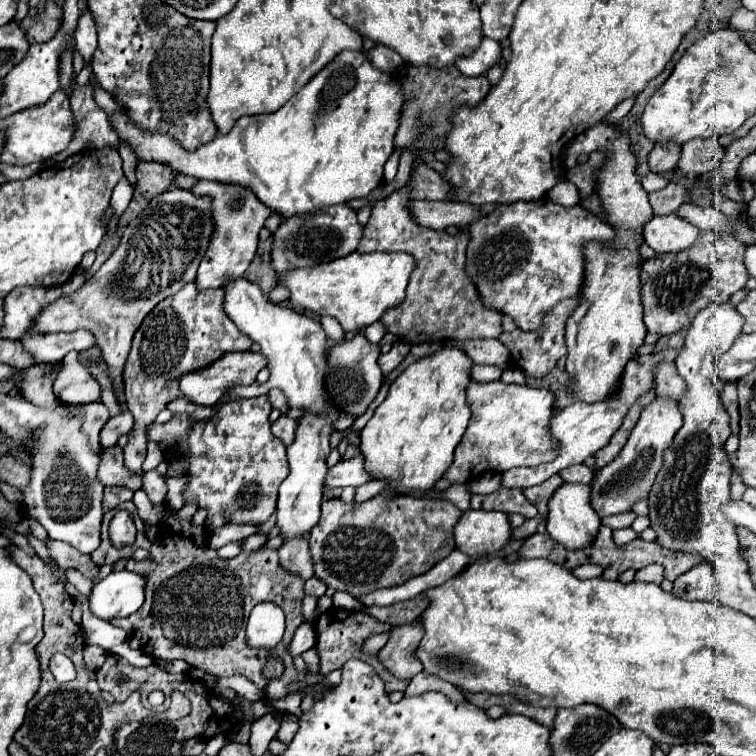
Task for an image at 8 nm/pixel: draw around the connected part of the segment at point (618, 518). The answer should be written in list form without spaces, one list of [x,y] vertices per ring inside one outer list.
[[[626,512],[603,518],[602,525],[609,526],[612,530],[622,529],[630,527],[635,519],[636,514],[634,512]]]

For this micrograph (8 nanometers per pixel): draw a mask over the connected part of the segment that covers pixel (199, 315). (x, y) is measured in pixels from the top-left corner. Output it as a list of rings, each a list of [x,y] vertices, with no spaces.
[[[189,282],[177,294],[159,302],[155,310],[151,310],[151,314],[147,314],[147,318],[135,332],[133,348],[123,370],[127,410],[135,418],[135,428],[129,432],[129,442],[123,448],[127,470],[131,470],[133,474],[143,472],[141,466],[147,448],[145,428],[155,420],[157,412],[161,412],[167,402],[181,398],[179,388],[175,386],[179,376],[201,370],[227,352],[249,350],[251,344],[253,342],[247,338],[247,334],[239,334],[239,328],[231,322],[231,318],[227,318],[223,310],[221,288],[199,292],[195,282]]]

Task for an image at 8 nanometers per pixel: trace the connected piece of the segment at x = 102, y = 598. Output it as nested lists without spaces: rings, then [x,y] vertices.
[[[129,570],[111,572],[105,580],[97,582],[89,594],[89,610],[101,620],[127,618],[143,604],[145,580]]]

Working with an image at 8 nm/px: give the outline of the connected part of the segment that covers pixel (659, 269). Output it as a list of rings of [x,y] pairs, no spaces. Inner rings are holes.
[[[701,232],[691,250],[679,254],[655,254],[641,264],[641,300],[647,332],[665,336],[689,326],[695,314],[711,302],[725,302],[749,280],[743,254],[749,244],[727,232]]]

